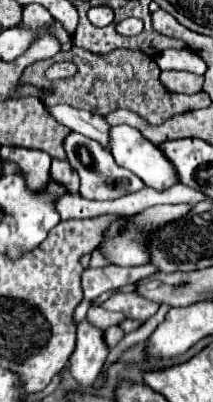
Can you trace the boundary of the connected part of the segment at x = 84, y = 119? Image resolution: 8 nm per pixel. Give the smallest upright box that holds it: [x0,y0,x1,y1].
[49,106,111,148]

